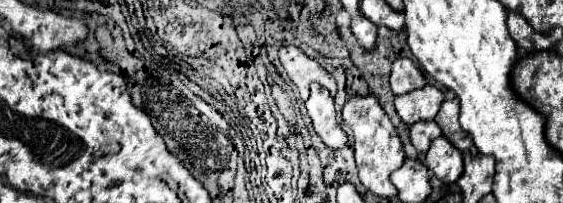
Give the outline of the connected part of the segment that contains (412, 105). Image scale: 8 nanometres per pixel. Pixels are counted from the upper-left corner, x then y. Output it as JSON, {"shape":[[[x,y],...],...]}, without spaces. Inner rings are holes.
{"shape":[[[424,86],[424,88],[418,88],[414,92],[396,96],[394,104],[396,104],[398,116],[408,126],[412,126],[418,120],[434,120],[434,116],[440,110],[442,100],[444,100],[444,94],[438,88]]]}

